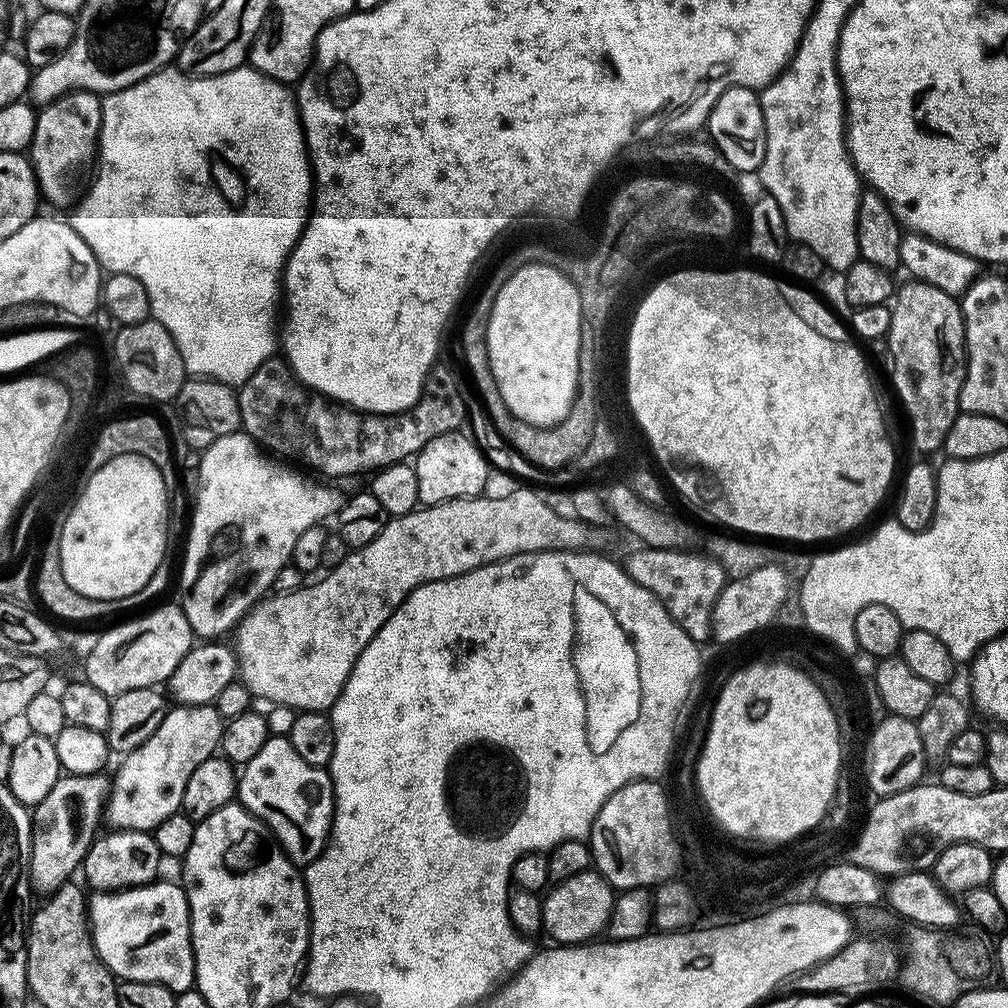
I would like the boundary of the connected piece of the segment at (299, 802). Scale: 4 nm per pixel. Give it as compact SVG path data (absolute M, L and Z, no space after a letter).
M269 735L266 746L262 746L262 750L258 750L258 754L254 754L254 758L250 758L250 762L243 765L238 776L238 800L265 824L293 864L307 866L320 857L332 831L334 815L332 778L325 769L310 766L310 762L305 762L299 756L298 750L294 750L287 736Z

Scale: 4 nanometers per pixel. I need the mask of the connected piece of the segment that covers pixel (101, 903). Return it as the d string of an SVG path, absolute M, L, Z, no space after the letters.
M142 884L139 888L96 890L87 897L90 937L96 956L121 981L141 980L164 984L177 994L196 983L196 959L192 953L192 917L181 885Z

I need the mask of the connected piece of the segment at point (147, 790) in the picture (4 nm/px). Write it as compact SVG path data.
M190 704L187 706L169 707L166 718L138 750L127 753L116 772L116 780L110 786L110 797L106 805L106 820L113 829L129 832L151 833L170 814L181 811L182 794L186 794L186 782L190 782L190 774L202 766L202 762L213 759L220 747L220 739L224 733L226 721L220 716L219 710L212 704Z

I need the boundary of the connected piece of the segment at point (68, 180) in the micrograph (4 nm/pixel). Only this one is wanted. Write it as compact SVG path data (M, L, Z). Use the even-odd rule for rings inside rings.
M77 90L39 109L30 145L30 163L43 199L45 196L48 200L60 200L70 195L76 175L91 160L93 163L98 152L101 107L102 100L97 93Z

